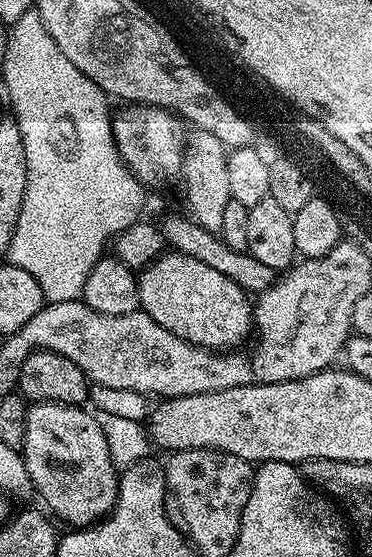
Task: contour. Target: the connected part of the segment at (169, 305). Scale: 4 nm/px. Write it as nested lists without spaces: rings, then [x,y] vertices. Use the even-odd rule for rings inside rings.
[[[176,252],[162,253],[151,265],[140,271],[137,279],[137,291],[141,297],[140,309],[145,311],[155,324],[163,324],[167,332],[179,336],[196,346],[204,346],[214,352],[229,352],[237,346],[245,337],[252,335],[255,330],[253,321],[253,306],[250,295],[240,286],[235,284],[223,272],[215,272],[203,260],[195,260],[186,254]]]

